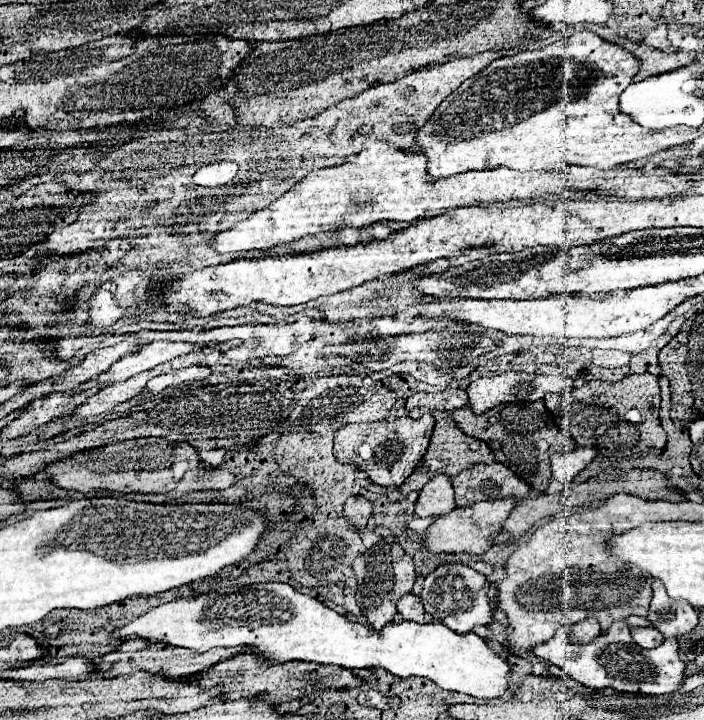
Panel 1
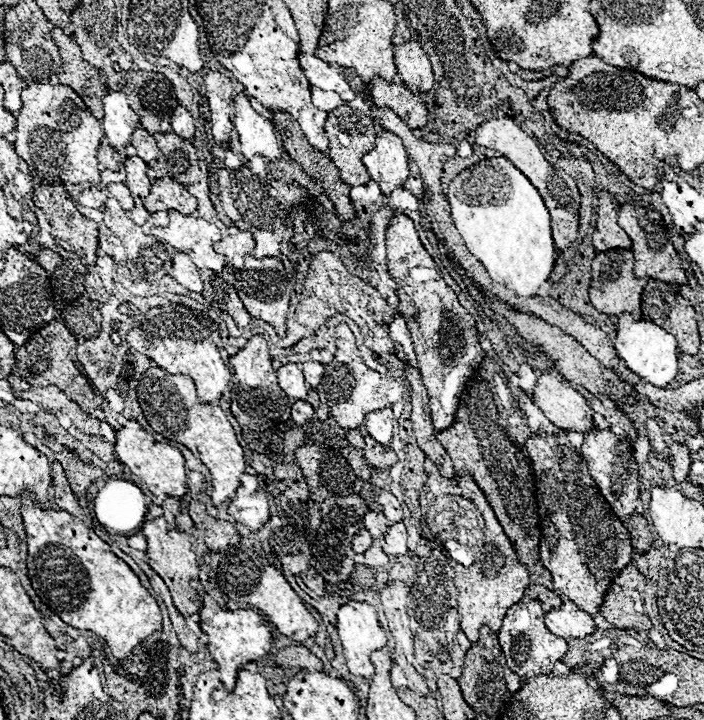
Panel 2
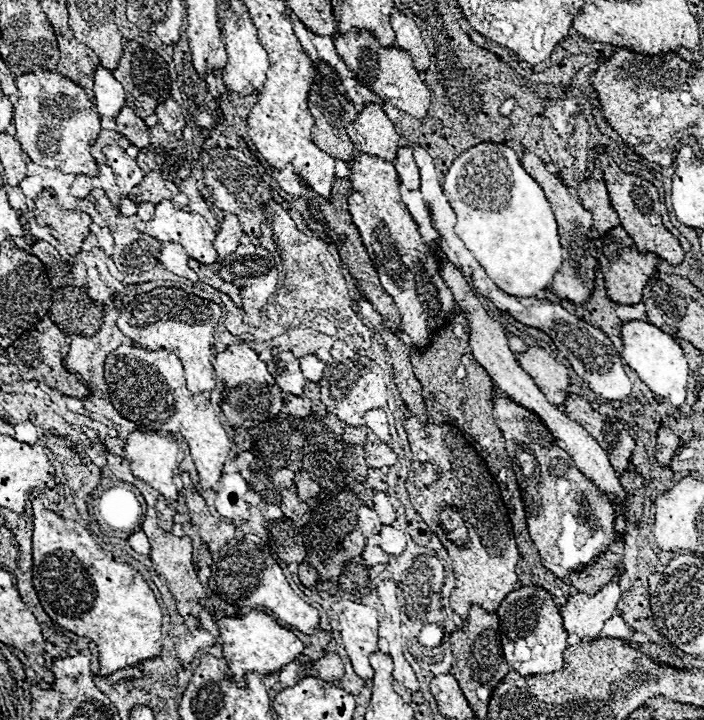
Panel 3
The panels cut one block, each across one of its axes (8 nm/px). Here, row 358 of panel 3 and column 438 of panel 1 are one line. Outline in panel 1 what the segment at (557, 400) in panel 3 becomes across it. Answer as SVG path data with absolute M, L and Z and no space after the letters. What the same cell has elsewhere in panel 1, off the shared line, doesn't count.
M516 500L476 502L466 508L454 508L450 514L436 518L424 532L424 546L430 554L484 554L500 536L506 516L516 506Z

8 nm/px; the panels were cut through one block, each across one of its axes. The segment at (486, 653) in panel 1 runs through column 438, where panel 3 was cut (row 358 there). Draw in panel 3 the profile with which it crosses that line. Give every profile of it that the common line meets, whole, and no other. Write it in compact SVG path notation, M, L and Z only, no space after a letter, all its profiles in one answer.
M630 320L622 324L624 348L620 350L624 362L638 374L638 378L658 396L666 398L670 404L680 406L686 400L686 378L688 378L688 360L684 356L678 340L660 328L644 320Z

